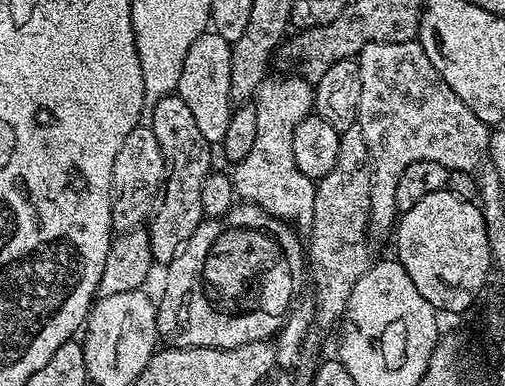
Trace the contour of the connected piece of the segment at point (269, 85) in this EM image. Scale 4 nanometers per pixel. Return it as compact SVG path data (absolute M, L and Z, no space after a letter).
M285 74L282 78L266 76L259 84L252 103L255 108L255 140L251 152L232 167L231 177L238 199L260 206L271 216L282 218L294 227L305 228L313 221L317 188L314 179L299 172L293 141L295 128L314 109L315 90L305 78L293 74Z

